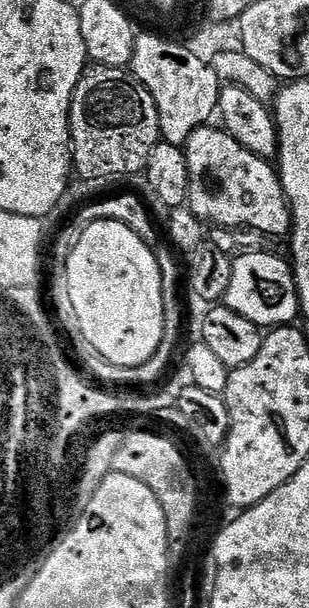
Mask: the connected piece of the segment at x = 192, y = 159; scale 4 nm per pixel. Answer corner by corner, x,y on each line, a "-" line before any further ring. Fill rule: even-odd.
210,127
196,128
184,145
186,169
190,175
189,207
194,210
198,210
198,207
206,208
207,218
226,228
247,224
270,236
287,233
291,229
290,205
275,165
252,154
252,150
242,148
240,142
236,142
236,138
232,138
221,127
-
210,180
218,184
218,188
211,192

